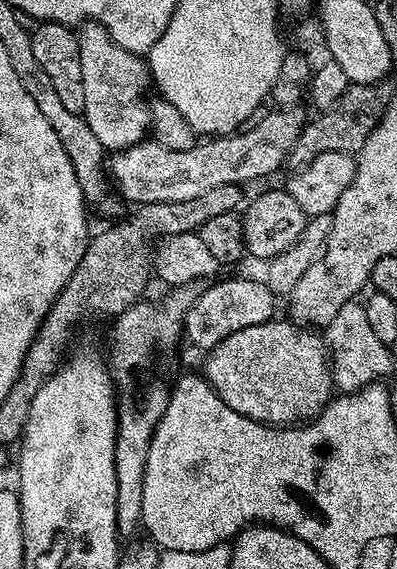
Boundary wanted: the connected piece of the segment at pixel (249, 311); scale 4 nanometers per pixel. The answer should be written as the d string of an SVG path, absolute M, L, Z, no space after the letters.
M230 277L227 281L222 280L207 284L210 286L199 292L186 316L185 340L190 340L201 351L216 347L220 339L228 339L228 335L235 331L244 331L244 327L256 327L275 316L276 294L261 280L253 281L250 277Z

